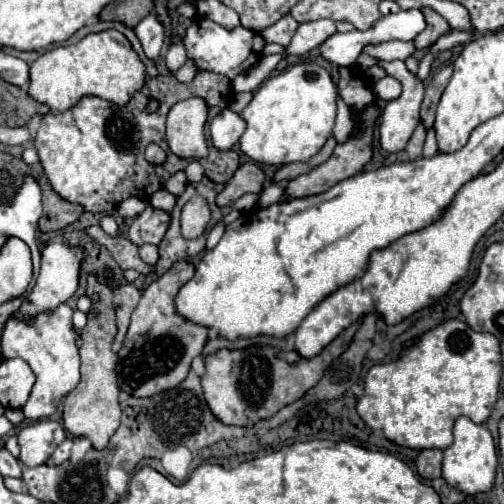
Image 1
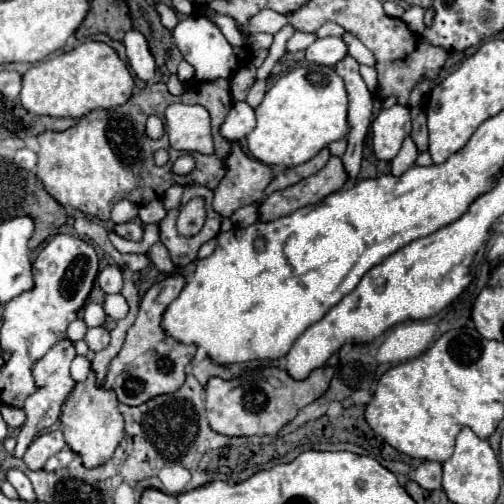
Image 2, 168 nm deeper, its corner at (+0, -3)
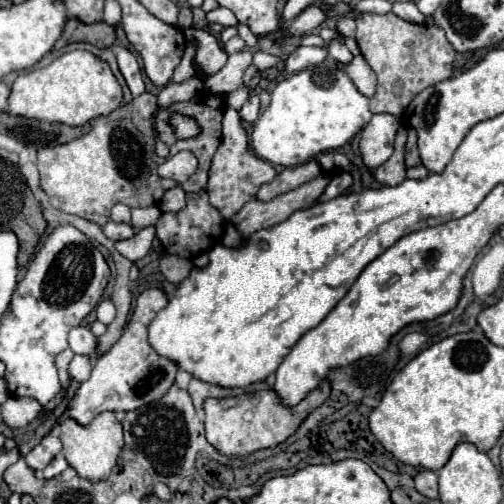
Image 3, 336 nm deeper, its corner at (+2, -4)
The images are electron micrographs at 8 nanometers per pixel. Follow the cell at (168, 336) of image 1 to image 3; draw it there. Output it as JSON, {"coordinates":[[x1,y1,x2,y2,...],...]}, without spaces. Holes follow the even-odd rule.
{"coordinates":[[162,289,142,291,120,341,96,361,90,379,80,383,66,413,58,421,74,417,78,423,88,425,102,411,132,411,148,405,150,401,158,401,162,395,168,393,168,389,174,385,178,365,166,357,160,357,148,343,148,325,166,305,168,295]]}

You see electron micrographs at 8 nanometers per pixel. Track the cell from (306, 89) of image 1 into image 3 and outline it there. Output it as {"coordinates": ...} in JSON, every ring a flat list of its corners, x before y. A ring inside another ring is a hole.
{"coordinates":[[332,59,298,71,280,81,270,93,270,105,254,123,250,145,254,153,274,165,302,165,322,151,332,151,348,143,368,121,372,113,368,99,354,87,352,79]]}

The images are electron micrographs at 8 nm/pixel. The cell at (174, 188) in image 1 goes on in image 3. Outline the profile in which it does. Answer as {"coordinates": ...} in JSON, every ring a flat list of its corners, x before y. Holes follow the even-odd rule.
{"coordinates":[[174,187,164,193,160,201,160,211,180,211,182,207,186,207,186,193,182,191,182,187]]}

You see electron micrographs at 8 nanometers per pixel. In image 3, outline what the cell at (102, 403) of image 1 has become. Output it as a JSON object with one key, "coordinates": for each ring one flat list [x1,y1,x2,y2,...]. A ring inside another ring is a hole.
{"coordinates":[[104,411,100,415,96,415,92,419,90,425,80,425,76,419,66,419,58,425,58,437,64,445,64,457,68,461,70,467,76,469,76,473,80,477,92,479,92,481,100,481,100,479,108,479,112,467,116,465,116,459,122,451,122,425,116,419,116,415,112,411]]}

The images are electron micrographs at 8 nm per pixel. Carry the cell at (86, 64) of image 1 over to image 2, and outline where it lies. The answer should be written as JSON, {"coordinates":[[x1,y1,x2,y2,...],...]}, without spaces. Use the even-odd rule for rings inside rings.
{"coordinates":[[84,42,78,48,34,64,22,76,20,104,40,116,82,118,92,110,110,110,132,96,134,80,126,64,104,42]]}

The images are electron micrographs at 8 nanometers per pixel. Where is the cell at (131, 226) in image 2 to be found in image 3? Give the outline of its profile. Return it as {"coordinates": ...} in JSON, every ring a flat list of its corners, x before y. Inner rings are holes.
{"coordinates":[[108,221,104,225,104,233,108,239,112,241,120,241,120,239,130,239,134,235,134,229,132,225,128,223,114,223,114,221]]}

